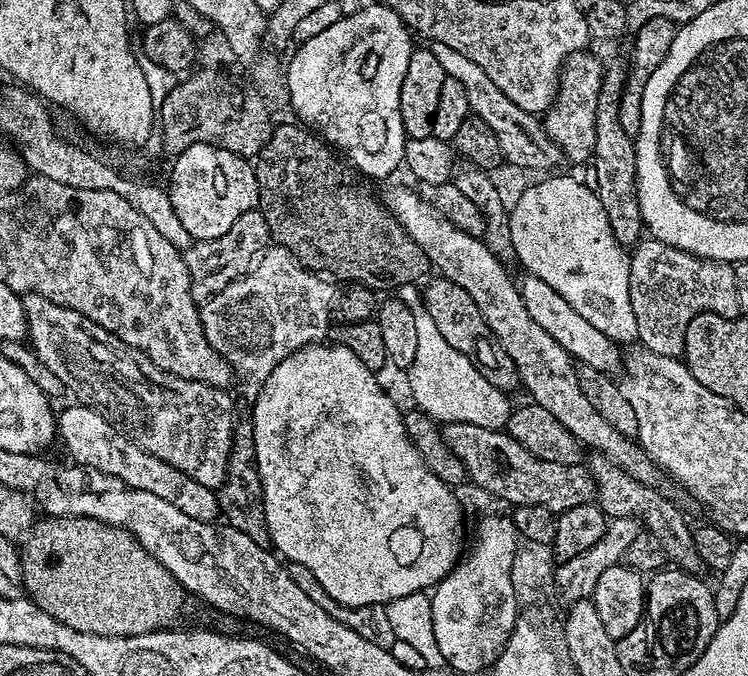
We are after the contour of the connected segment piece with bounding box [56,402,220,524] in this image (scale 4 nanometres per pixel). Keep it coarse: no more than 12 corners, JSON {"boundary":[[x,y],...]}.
{"boundary":[[79,402],[56,422],[77,464],[213,523],[220,498]]}

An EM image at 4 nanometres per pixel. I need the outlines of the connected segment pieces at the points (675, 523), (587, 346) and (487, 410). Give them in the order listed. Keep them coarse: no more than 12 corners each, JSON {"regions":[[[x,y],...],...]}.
{"regions":[[[592,454],[605,516],[634,516],[669,561],[697,574],[706,565],[693,525],[659,487]],[[542,279],[520,284],[526,310],[577,363],[621,371],[622,348]],[[417,285],[415,407],[444,424],[503,429],[514,407],[438,334]]]}

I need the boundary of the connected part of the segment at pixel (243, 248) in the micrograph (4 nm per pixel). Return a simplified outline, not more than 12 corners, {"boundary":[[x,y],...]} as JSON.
{"boundary":[[258,210],[182,255],[193,285],[221,292],[245,276],[272,235]]}

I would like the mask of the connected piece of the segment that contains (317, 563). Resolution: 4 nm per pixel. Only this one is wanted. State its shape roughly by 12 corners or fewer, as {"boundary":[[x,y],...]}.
{"boundary":[[377,373],[263,377],[271,547],[344,608],[435,589],[464,512]]}

